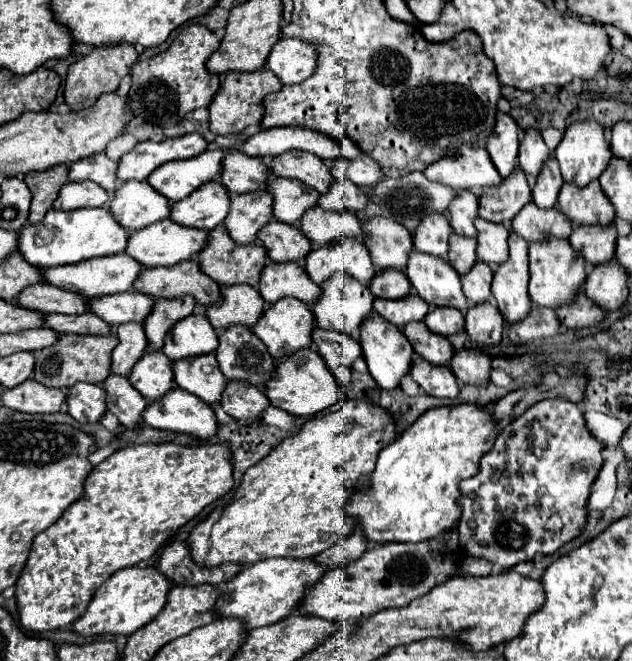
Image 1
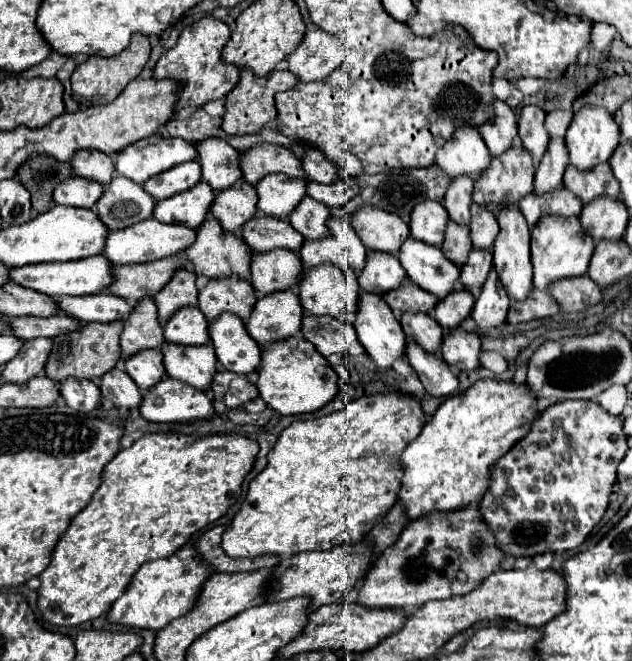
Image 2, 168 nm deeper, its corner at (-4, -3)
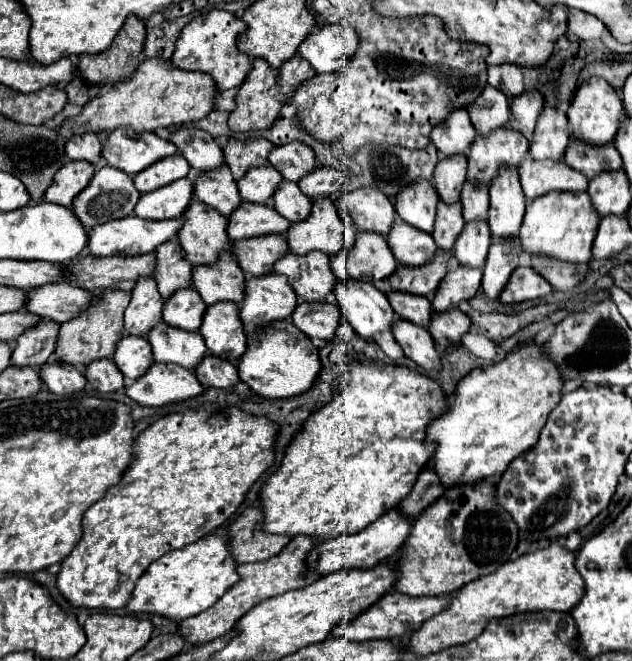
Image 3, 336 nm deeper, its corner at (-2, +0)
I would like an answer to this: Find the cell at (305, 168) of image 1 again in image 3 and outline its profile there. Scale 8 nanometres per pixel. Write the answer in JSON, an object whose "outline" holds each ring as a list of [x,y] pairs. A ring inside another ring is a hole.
{"outline":[[[253,137],[247,141],[229,139],[225,145],[225,163],[229,165],[235,179],[243,177],[253,167],[271,167],[269,153],[275,149],[275,145],[267,143],[263,137]]]}

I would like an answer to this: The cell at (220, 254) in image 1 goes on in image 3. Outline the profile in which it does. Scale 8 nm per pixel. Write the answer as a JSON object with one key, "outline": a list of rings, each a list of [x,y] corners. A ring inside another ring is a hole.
{"outline":[[[193,201],[185,211],[185,225],[179,231],[179,243],[187,255],[187,261],[197,265],[213,265],[219,253],[233,251],[227,235],[227,217],[213,207]]]}

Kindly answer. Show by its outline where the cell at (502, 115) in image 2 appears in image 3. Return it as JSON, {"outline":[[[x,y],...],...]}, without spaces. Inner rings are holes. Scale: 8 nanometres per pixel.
{"outline":[[[485,87],[479,99],[467,109],[471,123],[479,135],[489,135],[499,127],[507,127],[509,123],[509,101],[501,89]]]}

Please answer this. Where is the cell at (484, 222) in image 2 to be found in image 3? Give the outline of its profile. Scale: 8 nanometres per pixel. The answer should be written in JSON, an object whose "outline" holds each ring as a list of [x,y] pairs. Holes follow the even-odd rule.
{"outline":[[[465,183],[461,191],[461,205],[463,205],[463,219],[471,221],[487,221],[489,213],[489,189],[483,185]]]}

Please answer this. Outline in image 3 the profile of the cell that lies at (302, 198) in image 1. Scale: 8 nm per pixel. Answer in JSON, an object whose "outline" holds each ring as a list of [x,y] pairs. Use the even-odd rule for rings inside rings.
{"outline":[[[255,167],[245,173],[243,179],[237,181],[241,197],[249,203],[259,203],[259,205],[269,205],[273,199],[273,191],[277,191],[279,183],[283,177],[279,171],[271,167]]]}

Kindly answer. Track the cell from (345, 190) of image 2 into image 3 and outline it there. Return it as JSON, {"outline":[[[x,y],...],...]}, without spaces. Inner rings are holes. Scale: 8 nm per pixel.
{"outline":[[[319,167],[299,181],[299,189],[311,199],[313,197],[329,197],[329,195],[339,193],[339,189],[345,183],[347,183],[347,175],[343,171]]]}

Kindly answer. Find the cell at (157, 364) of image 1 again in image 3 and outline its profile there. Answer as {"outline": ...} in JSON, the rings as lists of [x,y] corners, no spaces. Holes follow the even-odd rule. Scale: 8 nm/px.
{"outline":[[[129,335],[117,343],[113,361],[127,379],[135,381],[135,379],[143,377],[147,373],[147,369],[153,365],[153,351],[151,351],[151,345],[147,339]]]}

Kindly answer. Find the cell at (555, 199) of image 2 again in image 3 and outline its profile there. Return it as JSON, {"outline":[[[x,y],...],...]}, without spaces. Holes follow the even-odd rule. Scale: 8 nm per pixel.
{"outline":[[[527,157],[519,167],[521,187],[529,201],[547,195],[551,191],[559,193],[581,193],[587,191],[587,179],[579,171],[573,171],[565,163],[551,163],[551,161],[535,161]]]}

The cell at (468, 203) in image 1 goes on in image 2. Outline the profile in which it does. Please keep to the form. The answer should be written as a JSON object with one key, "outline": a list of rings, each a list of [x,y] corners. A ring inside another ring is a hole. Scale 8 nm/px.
{"outline":[[[459,176],[459,178],[451,180],[451,184],[445,192],[445,198],[443,198],[443,206],[447,208],[451,220],[465,224],[465,226],[469,224],[469,220],[471,220],[469,206],[473,202],[471,194],[473,194],[473,180],[469,176]]]}

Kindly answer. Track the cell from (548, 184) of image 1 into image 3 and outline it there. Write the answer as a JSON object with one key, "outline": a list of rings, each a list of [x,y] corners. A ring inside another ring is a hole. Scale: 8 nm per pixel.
{"outline":[[[545,107],[539,115],[529,155],[535,161],[545,161],[545,159],[561,161],[567,145],[569,145],[567,117],[555,109]]]}

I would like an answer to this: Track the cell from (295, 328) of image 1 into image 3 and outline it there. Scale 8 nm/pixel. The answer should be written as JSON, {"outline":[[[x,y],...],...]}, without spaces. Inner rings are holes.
{"outline":[[[263,275],[263,277],[253,277],[247,281],[245,285],[245,299],[241,303],[239,315],[243,323],[251,323],[253,327],[265,327],[273,321],[281,321],[287,319],[291,315],[291,311],[297,307],[297,295],[291,289],[291,285],[287,283],[287,279],[283,279],[283,275]]]}

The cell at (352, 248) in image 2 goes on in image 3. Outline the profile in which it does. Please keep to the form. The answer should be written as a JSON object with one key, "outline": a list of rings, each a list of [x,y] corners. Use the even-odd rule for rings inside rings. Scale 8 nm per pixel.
{"outline":[[[329,197],[313,199],[313,211],[309,219],[293,223],[287,233],[289,249],[295,255],[307,255],[309,251],[323,251],[335,257],[341,249],[353,249],[355,231],[351,229],[351,241],[345,241],[345,223],[337,215],[337,207]]]}

